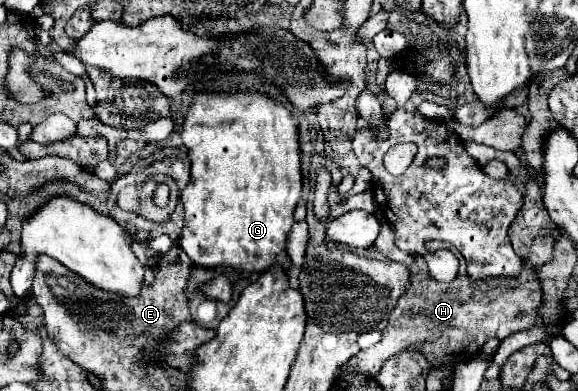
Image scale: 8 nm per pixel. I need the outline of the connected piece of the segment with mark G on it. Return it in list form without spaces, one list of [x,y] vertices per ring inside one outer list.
[[[220,93],[194,95],[194,105],[188,109],[182,141],[188,149],[192,173],[190,183],[180,193],[184,205],[184,229],[180,247],[194,265],[204,269],[232,267],[242,277],[262,273],[272,265],[290,271],[290,257],[286,253],[288,233],[294,225],[294,209],[302,195],[300,149],[298,149],[298,121],[290,111],[258,93]]]

